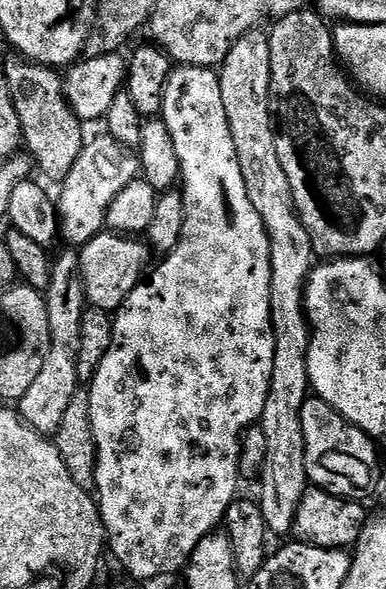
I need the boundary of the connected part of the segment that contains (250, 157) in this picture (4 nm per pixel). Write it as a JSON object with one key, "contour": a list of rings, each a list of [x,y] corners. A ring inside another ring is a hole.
{"contour":[[[254,31],[238,39],[231,47],[227,59],[221,62],[219,76],[223,91],[223,111],[226,112],[239,167],[243,171],[243,183],[247,183],[247,195],[251,203],[255,203],[255,211],[259,211],[259,219],[263,221],[269,237],[272,273],[269,307],[273,314],[273,334],[277,338],[273,382],[269,384],[269,398],[263,418],[263,428],[267,435],[267,459],[259,478],[259,506],[268,532],[273,537],[281,537],[292,530],[297,509],[311,485],[301,430],[301,408],[306,404],[305,393],[309,389],[309,376],[305,367],[309,350],[309,327],[303,306],[303,288],[315,265],[315,242],[301,222],[295,199],[291,195],[291,183],[287,183],[287,175],[279,163],[275,114],[269,96],[268,32]]]}

